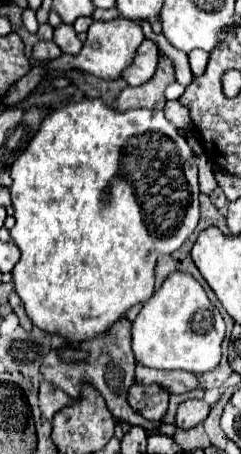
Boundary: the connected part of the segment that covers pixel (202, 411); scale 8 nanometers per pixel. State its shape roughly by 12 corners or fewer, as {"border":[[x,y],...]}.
{"border":[[184,400],[176,426],[194,428],[208,418],[206,400]]}

